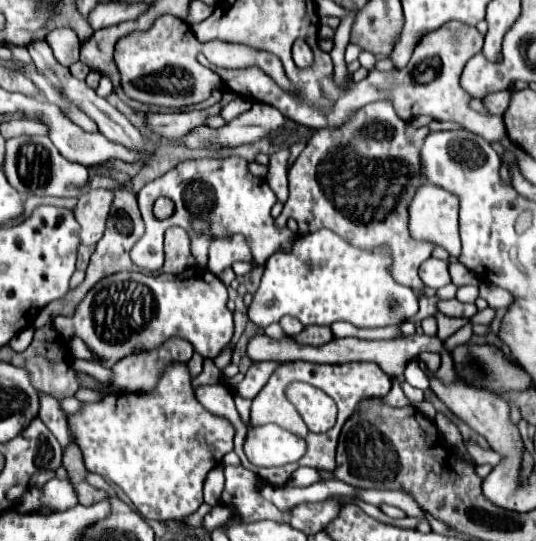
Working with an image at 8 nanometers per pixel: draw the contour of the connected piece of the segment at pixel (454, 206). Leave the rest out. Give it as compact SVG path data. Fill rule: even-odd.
M423 183L417 191L415 197L409 205L409 233L417 241L429 241L433 245L439 245L449 251L449 255L457 257L461 251L459 243L459 229L457 229L457 211L459 211L459 201L455 195L437 189L431 183Z

